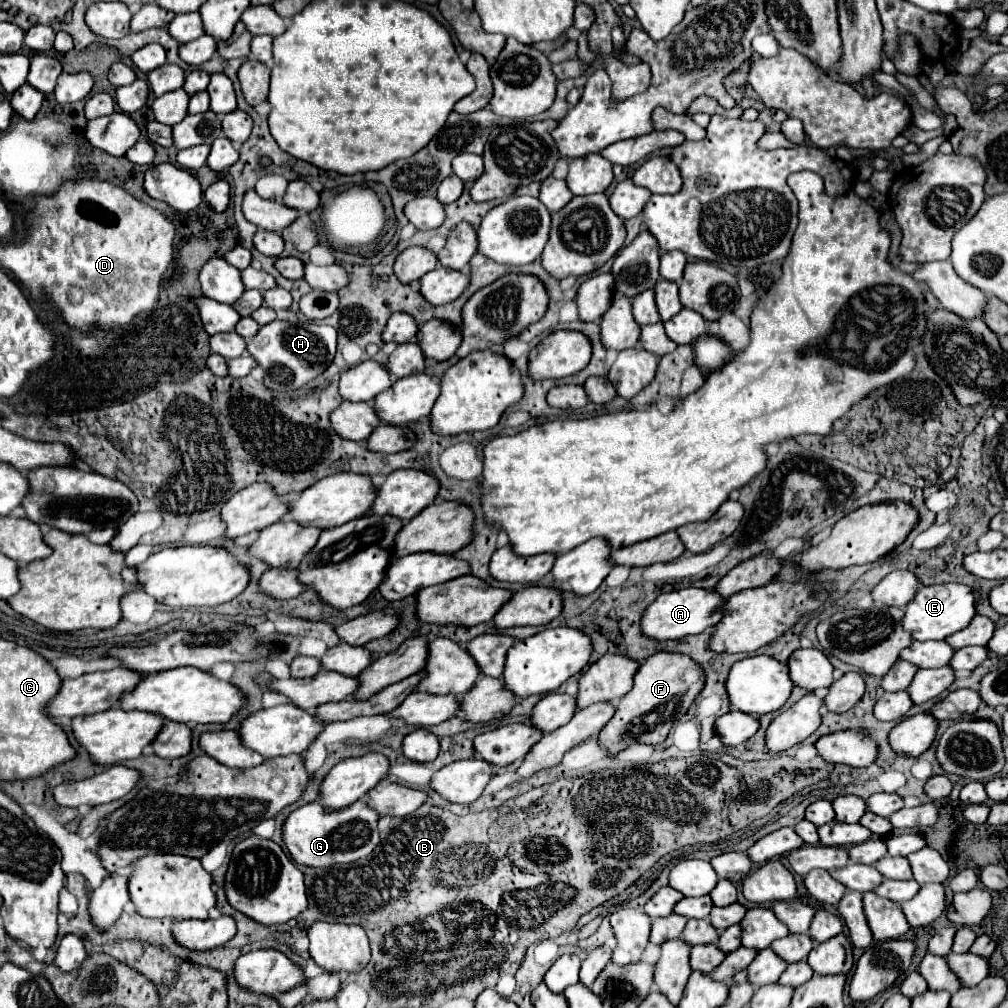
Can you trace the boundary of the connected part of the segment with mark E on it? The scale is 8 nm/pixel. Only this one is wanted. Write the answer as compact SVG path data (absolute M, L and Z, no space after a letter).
M943 583L943 585L921 587L915 593L915 597L907 603L901 623L903 629L911 633L911 637L917 641L929 641L929 639L939 641L951 633L965 629L973 617L975 617L975 599L969 587L961 583Z

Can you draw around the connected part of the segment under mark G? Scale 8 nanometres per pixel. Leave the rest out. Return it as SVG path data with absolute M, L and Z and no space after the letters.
M357 801L341 811L325 811L321 803L307 803L295 809L283 823L283 843L297 865L307 867L331 867L341 863L353 863L367 857L379 843L377 831L379 815L365 807L365 801Z

